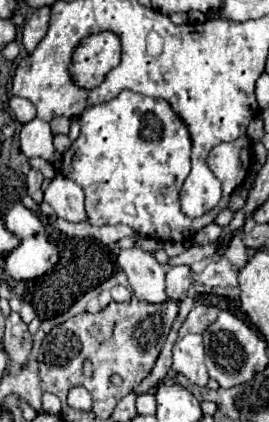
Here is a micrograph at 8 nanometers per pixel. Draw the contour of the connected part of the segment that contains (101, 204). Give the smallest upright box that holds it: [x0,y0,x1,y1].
[60,90,252,242]

